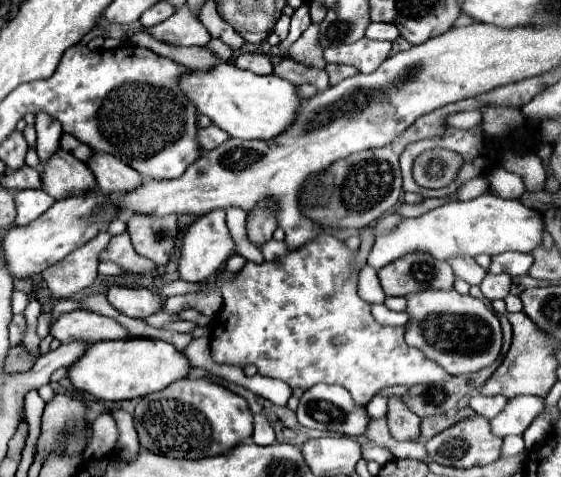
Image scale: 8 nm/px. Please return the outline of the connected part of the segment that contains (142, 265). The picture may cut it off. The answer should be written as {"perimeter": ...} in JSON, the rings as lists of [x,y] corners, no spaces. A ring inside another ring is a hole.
{"perimeter":[[[129,233],[115,235],[107,245],[107,249],[101,253],[101,261],[113,261],[131,273],[151,273],[157,267],[153,261],[141,257],[133,249]]]}

